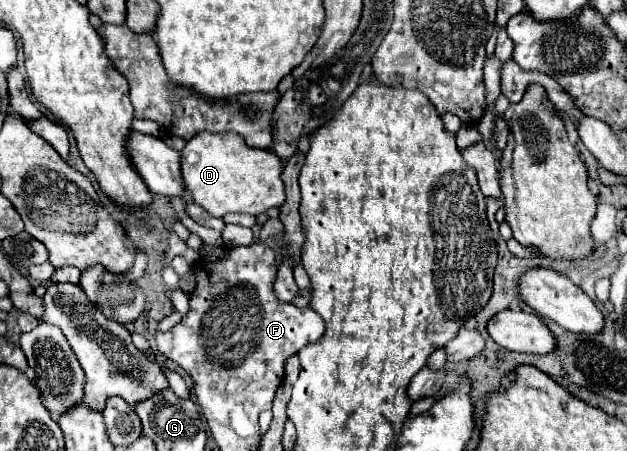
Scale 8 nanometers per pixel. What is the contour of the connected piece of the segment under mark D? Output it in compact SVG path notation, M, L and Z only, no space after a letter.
M199 132L187 140L185 148L181 150L181 176L185 182L185 192L195 204L217 218L223 218L229 212L245 212L257 216L267 208L279 208L285 202L281 168L283 160L277 160L273 152L249 148L245 140L233 132Z

